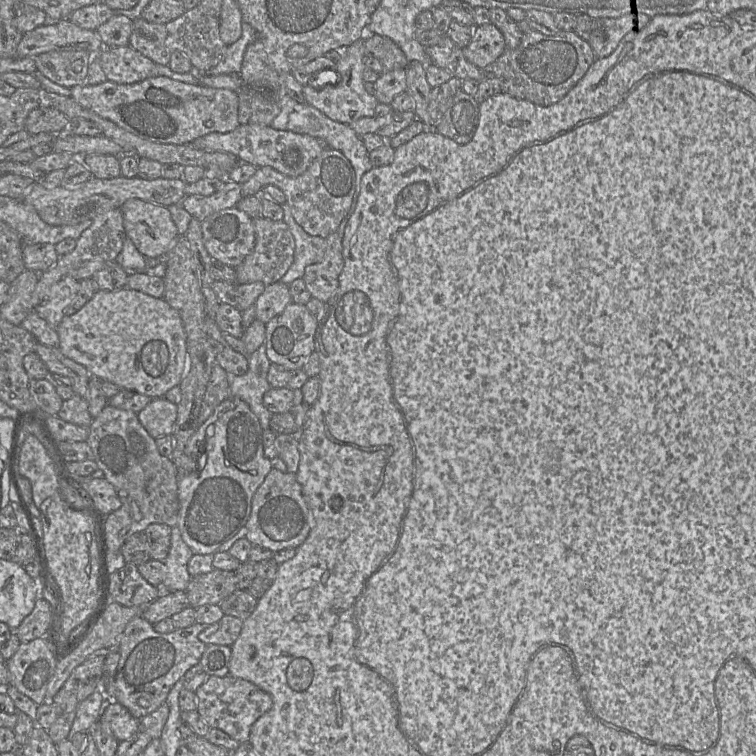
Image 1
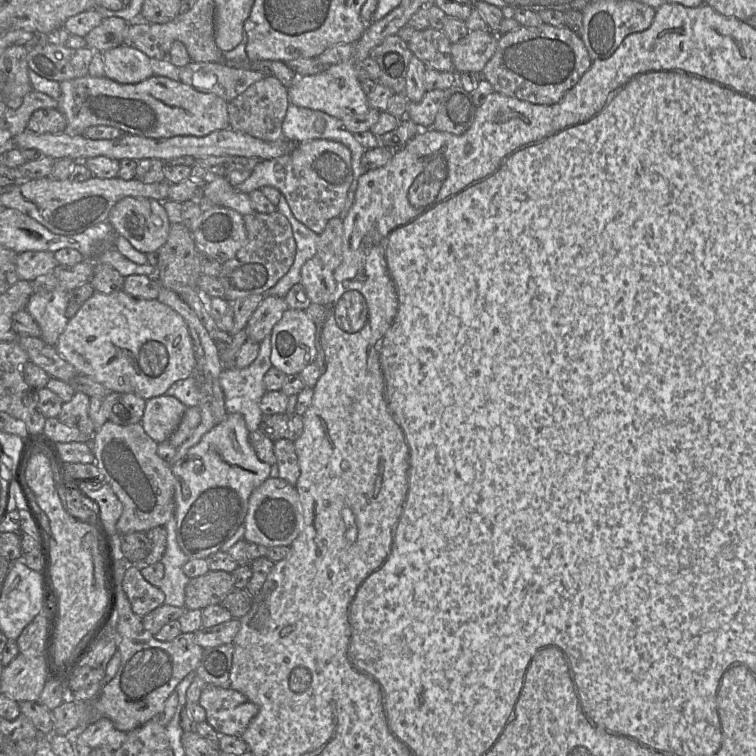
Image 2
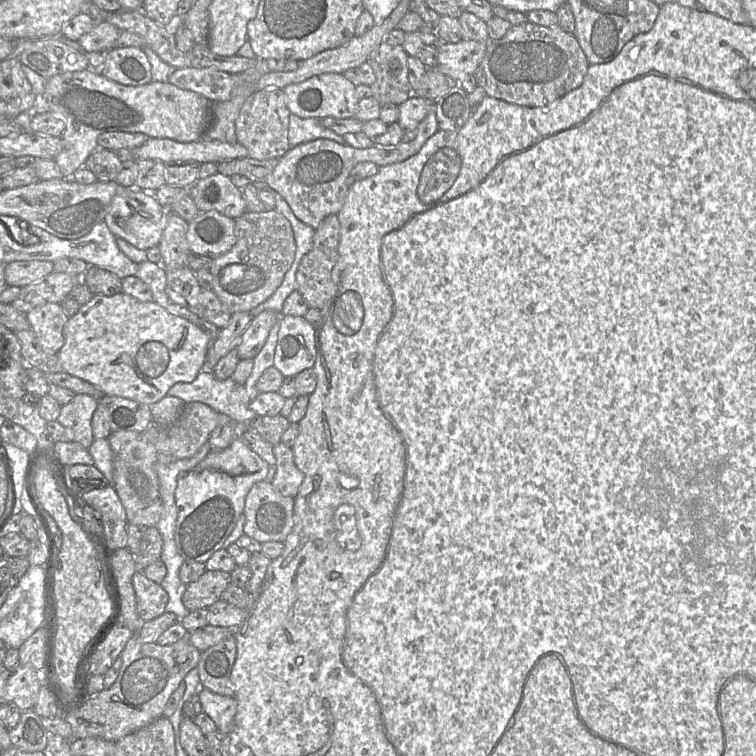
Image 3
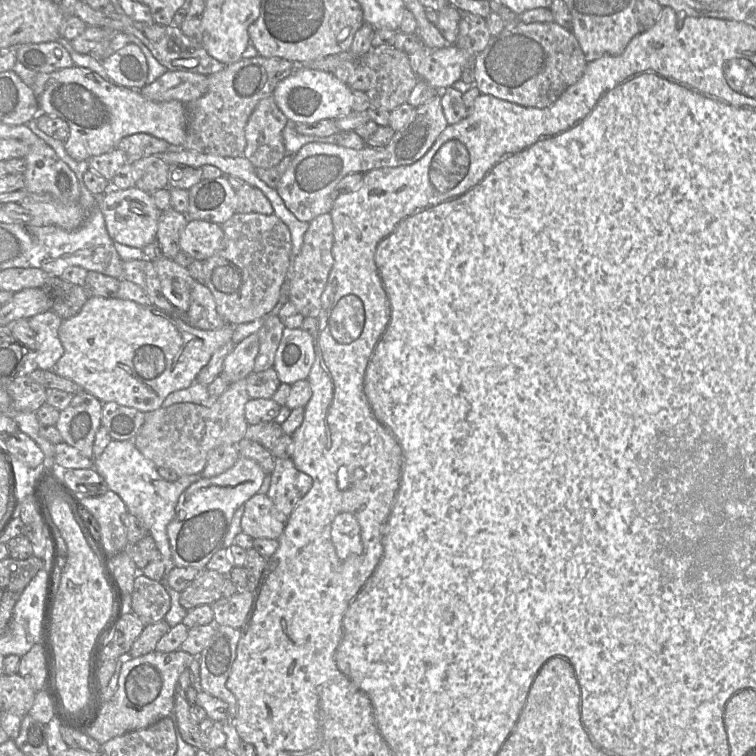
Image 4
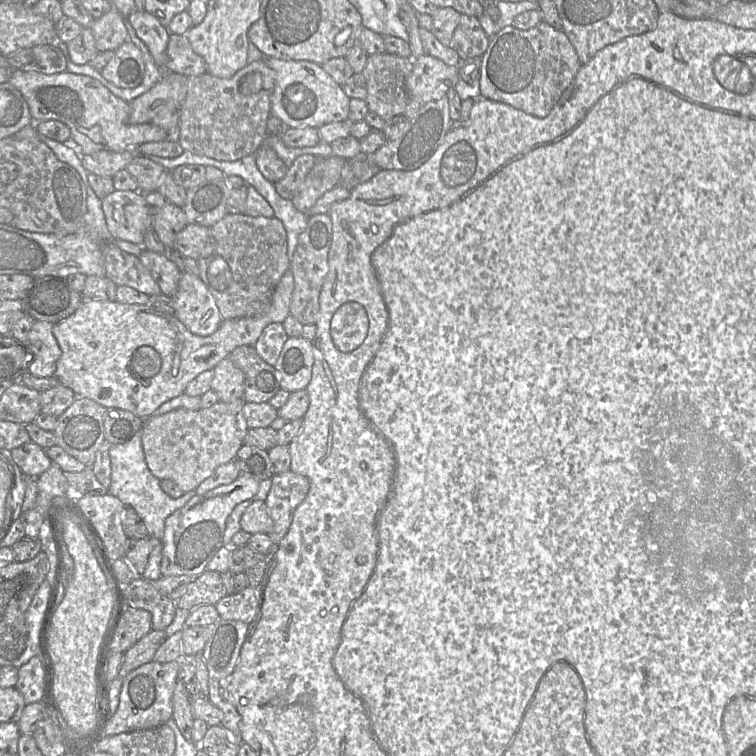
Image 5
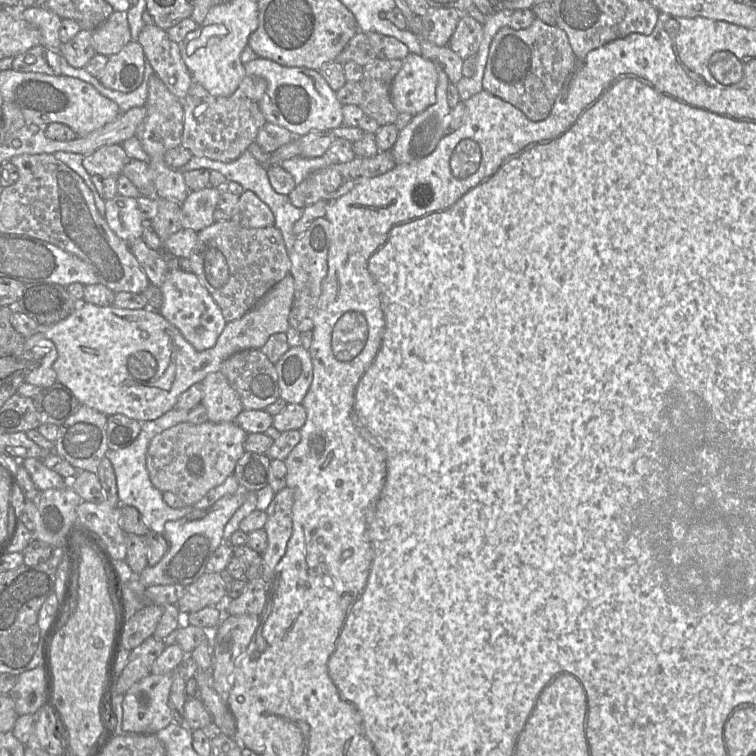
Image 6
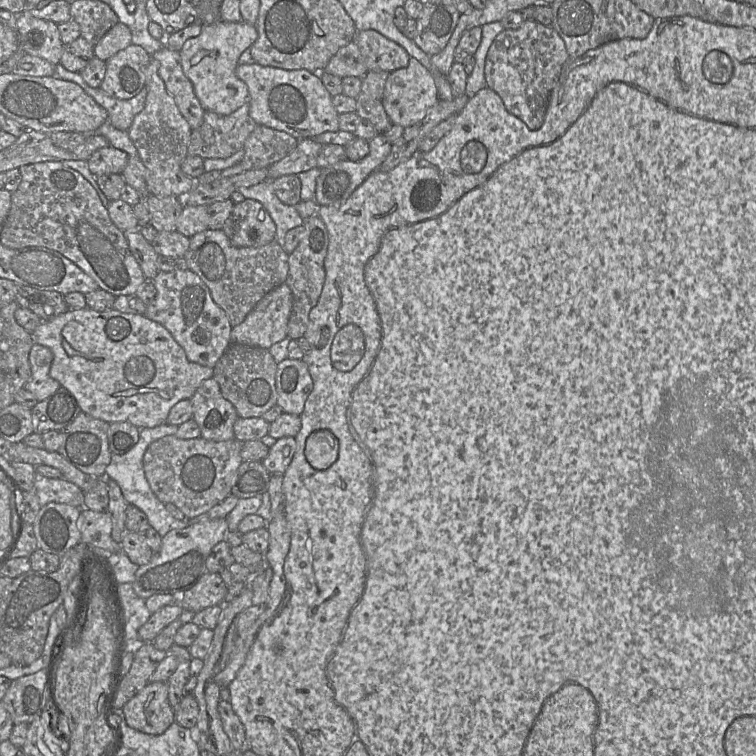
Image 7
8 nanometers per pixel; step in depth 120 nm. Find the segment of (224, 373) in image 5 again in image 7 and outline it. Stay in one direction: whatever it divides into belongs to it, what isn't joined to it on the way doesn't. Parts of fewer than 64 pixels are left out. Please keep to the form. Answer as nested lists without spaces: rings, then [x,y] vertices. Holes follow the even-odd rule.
[[[213,377],[204,380],[190,400],[192,419],[199,425],[201,437],[211,441],[235,438],[234,423],[239,416],[233,404],[223,397]]]

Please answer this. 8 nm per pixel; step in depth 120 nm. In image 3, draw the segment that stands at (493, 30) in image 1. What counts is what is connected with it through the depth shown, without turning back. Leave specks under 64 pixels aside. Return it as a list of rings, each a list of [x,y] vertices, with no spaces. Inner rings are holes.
[[[461,40],[457,43],[441,43],[434,69],[454,80],[475,75],[486,52],[486,42]]]

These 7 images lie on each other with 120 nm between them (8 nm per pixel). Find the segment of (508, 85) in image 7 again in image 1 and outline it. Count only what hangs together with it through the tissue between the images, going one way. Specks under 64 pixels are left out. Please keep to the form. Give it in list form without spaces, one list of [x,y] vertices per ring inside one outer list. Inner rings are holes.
[[[532,30],[523,33],[518,47],[505,52],[487,68],[486,74],[500,81],[502,93],[531,101],[541,106],[561,100],[585,75],[595,60],[590,44],[574,31],[559,31],[546,35]]]

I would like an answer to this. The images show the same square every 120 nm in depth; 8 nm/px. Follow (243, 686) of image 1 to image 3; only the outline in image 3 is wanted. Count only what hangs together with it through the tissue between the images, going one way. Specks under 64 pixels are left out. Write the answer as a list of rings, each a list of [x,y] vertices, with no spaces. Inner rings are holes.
[[[200,688],[198,696],[205,712],[216,724],[219,735],[234,735],[237,701],[234,697]]]

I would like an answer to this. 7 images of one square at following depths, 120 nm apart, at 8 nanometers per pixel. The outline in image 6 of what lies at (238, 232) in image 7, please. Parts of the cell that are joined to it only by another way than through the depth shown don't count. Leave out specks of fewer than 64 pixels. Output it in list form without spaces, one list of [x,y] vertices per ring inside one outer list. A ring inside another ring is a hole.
[[[251,190],[241,194],[236,213],[230,220],[245,228],[263,228],[275,224],[269,206]]]

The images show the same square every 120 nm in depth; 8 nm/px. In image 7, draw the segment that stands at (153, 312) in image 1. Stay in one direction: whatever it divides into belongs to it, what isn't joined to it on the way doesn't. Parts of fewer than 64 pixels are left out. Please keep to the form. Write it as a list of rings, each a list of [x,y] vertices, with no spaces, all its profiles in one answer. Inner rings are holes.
[[[286,283],[268,292],[246,316],[244,321],[231,330],[231,343],[259,346],[269,349],[287,337],[288,321],[293,307],[293,295]],[[88,307],[69,309],[52,320],[41,322],[31,334],[35,343],[48,347],[53,353],[50,376],[75,397],[82,412],[108,423],[127,421],[140,429],[165,424],[171,408],[183,399],[191,399],[200,384],[214,375],[213,368],[189,361],[184,349],[163,325],[147,318],[145,315],[124,313],[114,308],[106,311],[96,311]]]

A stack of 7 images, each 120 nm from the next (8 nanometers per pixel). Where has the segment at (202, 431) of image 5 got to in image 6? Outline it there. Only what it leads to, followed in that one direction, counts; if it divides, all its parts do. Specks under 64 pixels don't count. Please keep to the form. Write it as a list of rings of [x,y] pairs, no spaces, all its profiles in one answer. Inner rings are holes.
[[[188,421],[179,423],[156,435],[150,442],[146,466],[153,485],[161,492],[172,492],[184,502],[185,506],[194,506],[213,488],[222,484],[234,474],[238,460],[245,453],[244,442],[248,433],[236,422],[192,424]]]

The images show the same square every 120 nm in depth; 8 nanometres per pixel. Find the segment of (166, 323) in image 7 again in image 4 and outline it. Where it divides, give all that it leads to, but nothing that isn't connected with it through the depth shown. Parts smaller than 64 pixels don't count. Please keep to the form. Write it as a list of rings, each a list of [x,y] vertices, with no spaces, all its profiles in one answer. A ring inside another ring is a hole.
[[[194,281],[190,307],[185,314],[187,322],[201,330],[216,330],[227,324],[216,310],[216,302],[204,283]]]

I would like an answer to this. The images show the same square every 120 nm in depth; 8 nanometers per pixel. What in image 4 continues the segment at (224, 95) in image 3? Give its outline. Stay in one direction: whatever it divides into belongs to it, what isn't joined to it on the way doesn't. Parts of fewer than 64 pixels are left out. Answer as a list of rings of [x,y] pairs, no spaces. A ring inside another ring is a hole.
[[[167,71],[140,93],[154,102],[178,100],[187,105],[208,90],[208,76],[184,71]]]

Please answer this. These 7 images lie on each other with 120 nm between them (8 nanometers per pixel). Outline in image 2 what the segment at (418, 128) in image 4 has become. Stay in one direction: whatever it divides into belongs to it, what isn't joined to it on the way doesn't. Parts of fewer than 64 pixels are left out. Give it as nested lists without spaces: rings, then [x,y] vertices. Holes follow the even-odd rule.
[[[325,139],[300,142],[289,154],[260,160],[250,177],[235,187],[246,194],[265,186],[278,189],[285,197],[294,217],[320,235],[327,222],[338,217],[345,206],[354,177],[351,159],[350,149],[340,142]]]

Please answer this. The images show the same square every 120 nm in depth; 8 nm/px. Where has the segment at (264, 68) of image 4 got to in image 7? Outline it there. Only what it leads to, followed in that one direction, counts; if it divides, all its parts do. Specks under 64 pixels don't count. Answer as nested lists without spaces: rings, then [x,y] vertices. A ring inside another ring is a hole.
[[[249,102],[229,115],[219,115],[205,111],[202,124],[192,130],[188,145],[188,154],[197,155],[203,159],[225,159],[244,148],[244,143],[252,131],[258,126],[249,113]]]

